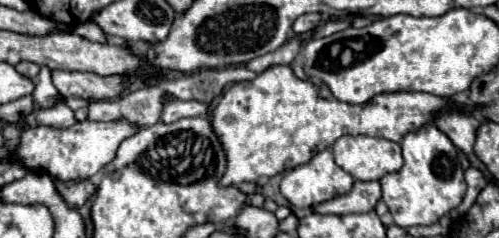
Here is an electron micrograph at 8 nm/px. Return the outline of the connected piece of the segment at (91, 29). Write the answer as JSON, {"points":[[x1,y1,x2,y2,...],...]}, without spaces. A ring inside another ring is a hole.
{"points":[[89,21,89,25,79,25,79,27,75,27,73,31,75,31,77,35,93,41,93,43,107,43,105,31,103,31,99,25,95,25,93,21]]}

